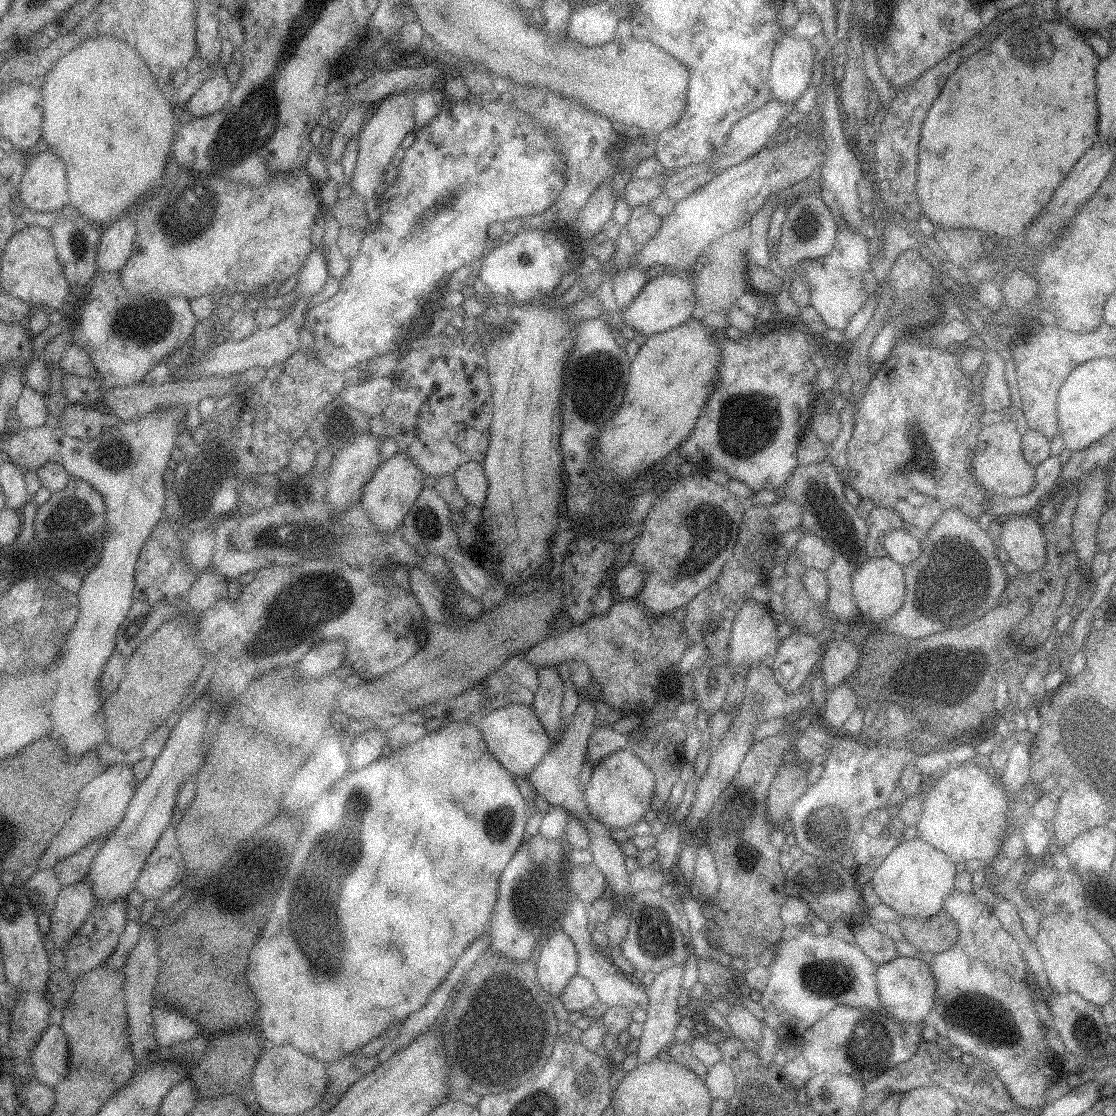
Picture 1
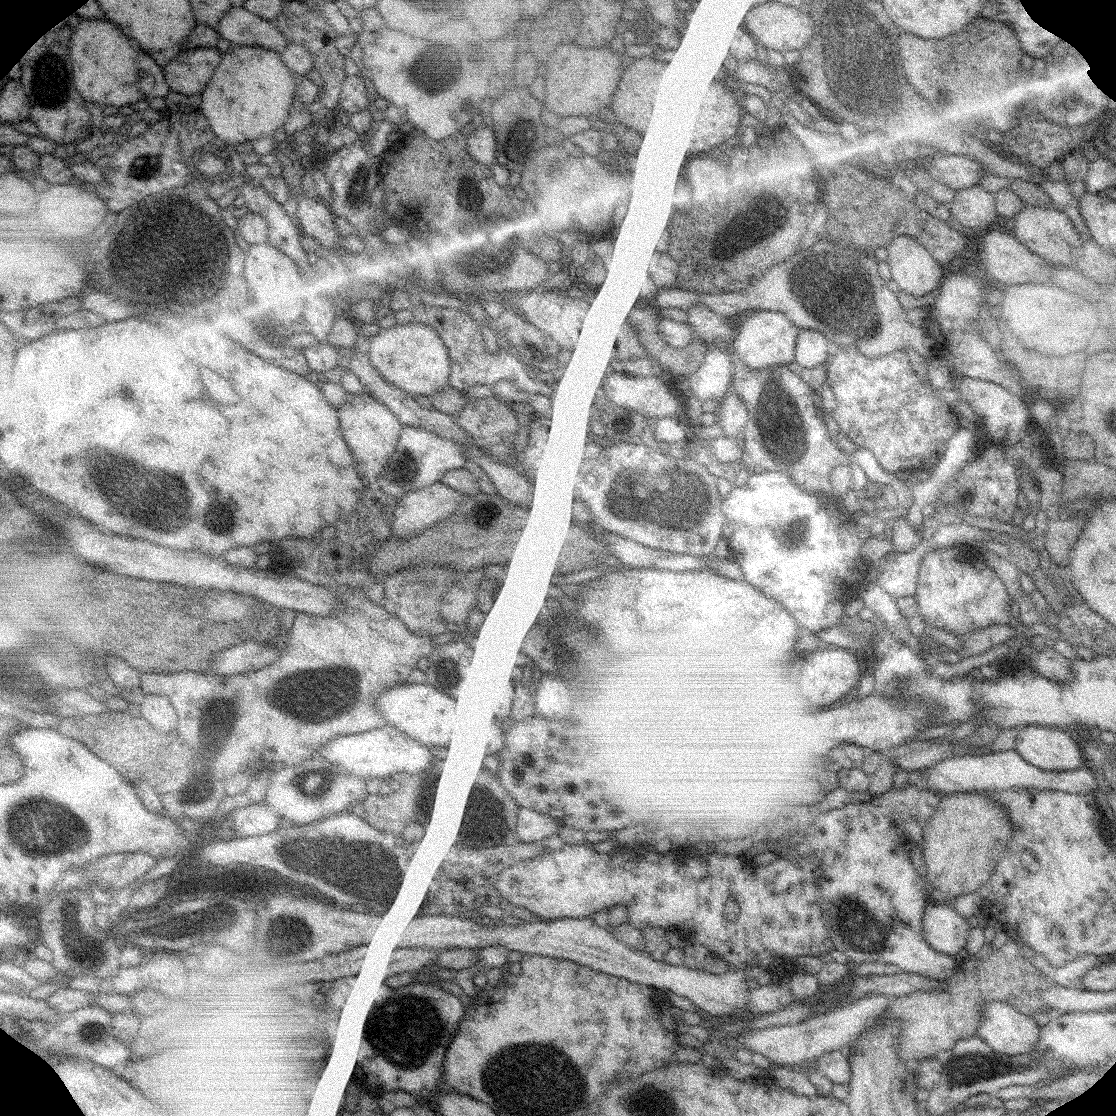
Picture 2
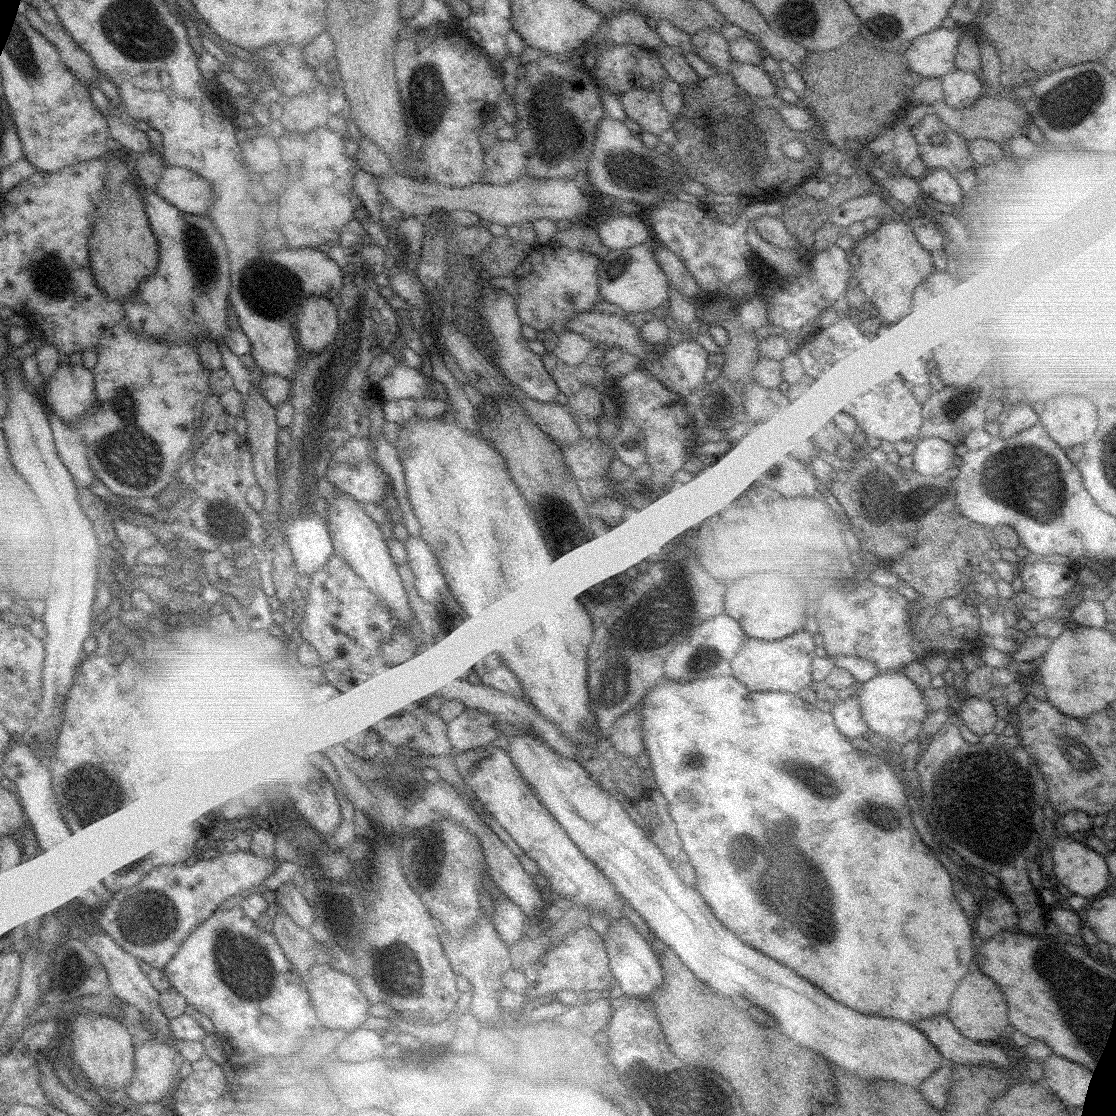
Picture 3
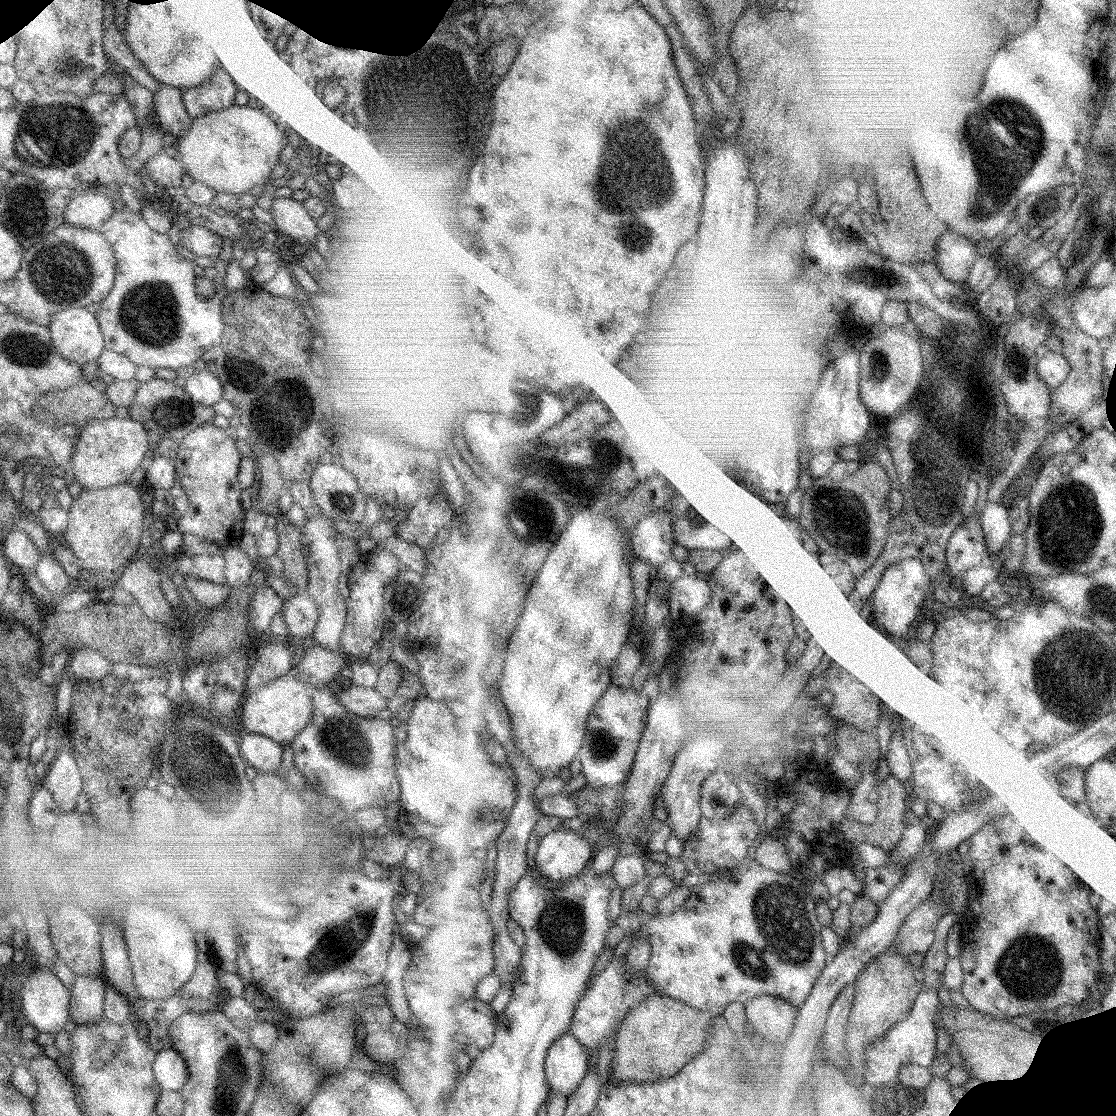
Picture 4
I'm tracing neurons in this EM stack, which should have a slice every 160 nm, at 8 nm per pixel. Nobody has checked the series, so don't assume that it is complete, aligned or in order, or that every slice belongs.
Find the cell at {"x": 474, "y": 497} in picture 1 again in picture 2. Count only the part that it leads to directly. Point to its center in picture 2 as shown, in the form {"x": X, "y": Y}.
{"x": 553, "y": 701}

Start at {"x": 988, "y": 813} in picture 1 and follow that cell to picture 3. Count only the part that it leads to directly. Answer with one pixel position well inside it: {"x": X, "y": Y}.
{"x": 892, "y": 265}

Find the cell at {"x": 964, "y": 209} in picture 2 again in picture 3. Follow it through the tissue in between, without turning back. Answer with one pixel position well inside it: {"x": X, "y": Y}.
{"x": 709, "y": 45}

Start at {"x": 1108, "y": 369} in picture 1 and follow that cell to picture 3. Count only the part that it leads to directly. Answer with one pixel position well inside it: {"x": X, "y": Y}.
{"x": 550, "y": 20}

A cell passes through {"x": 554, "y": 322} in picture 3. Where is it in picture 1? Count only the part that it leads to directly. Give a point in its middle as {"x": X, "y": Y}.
{"x": 824, "y": 512}

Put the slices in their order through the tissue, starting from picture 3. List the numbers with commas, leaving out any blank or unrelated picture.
3, 4, 2, 1

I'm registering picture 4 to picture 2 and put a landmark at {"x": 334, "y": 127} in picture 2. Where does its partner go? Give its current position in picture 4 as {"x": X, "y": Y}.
{"x": 219, "y": 238}

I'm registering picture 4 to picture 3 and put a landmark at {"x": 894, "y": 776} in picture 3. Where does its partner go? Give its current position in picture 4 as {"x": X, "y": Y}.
{"x": 479, "y": 190}

